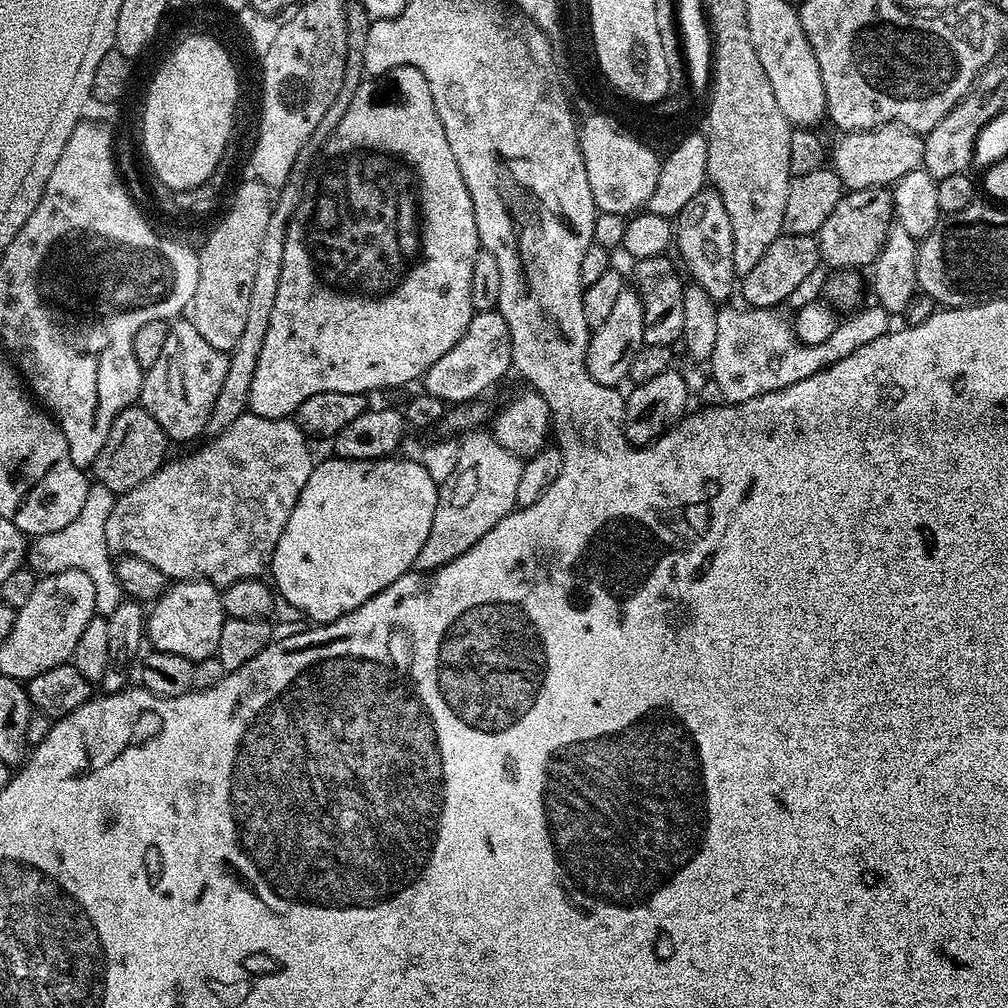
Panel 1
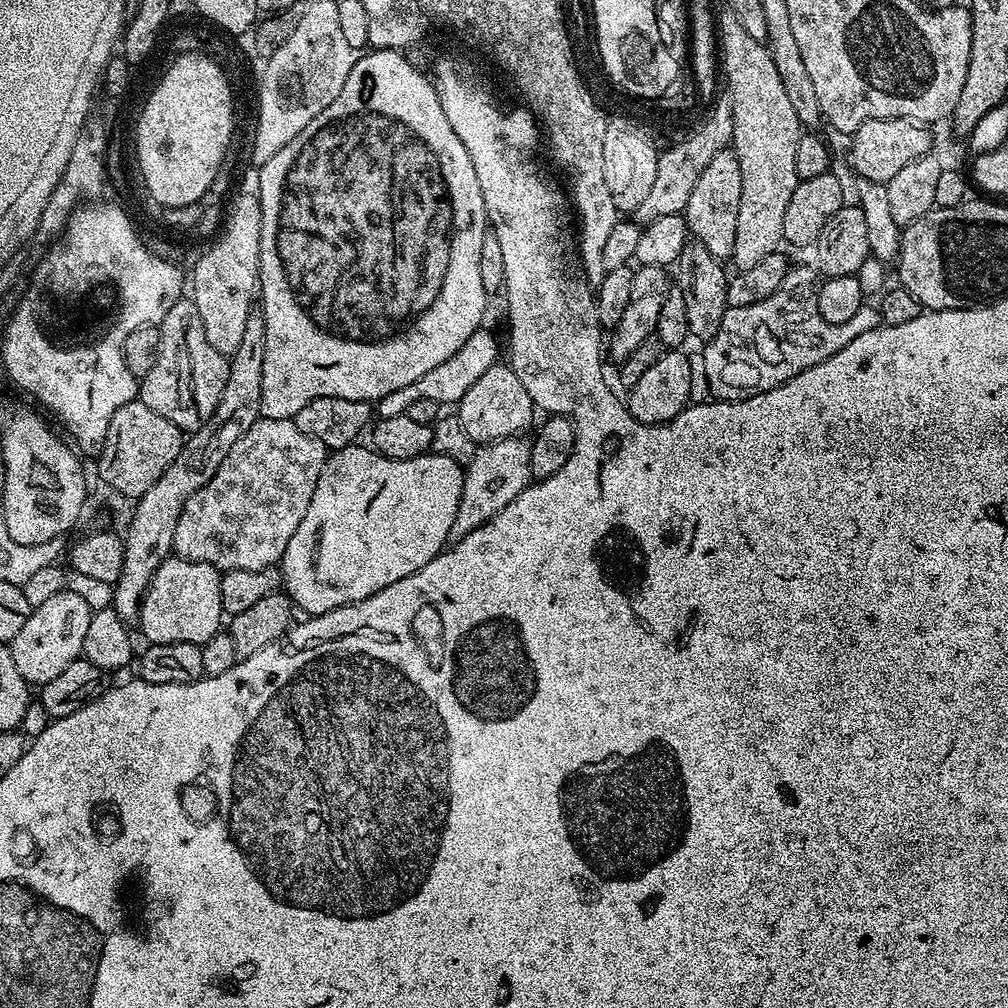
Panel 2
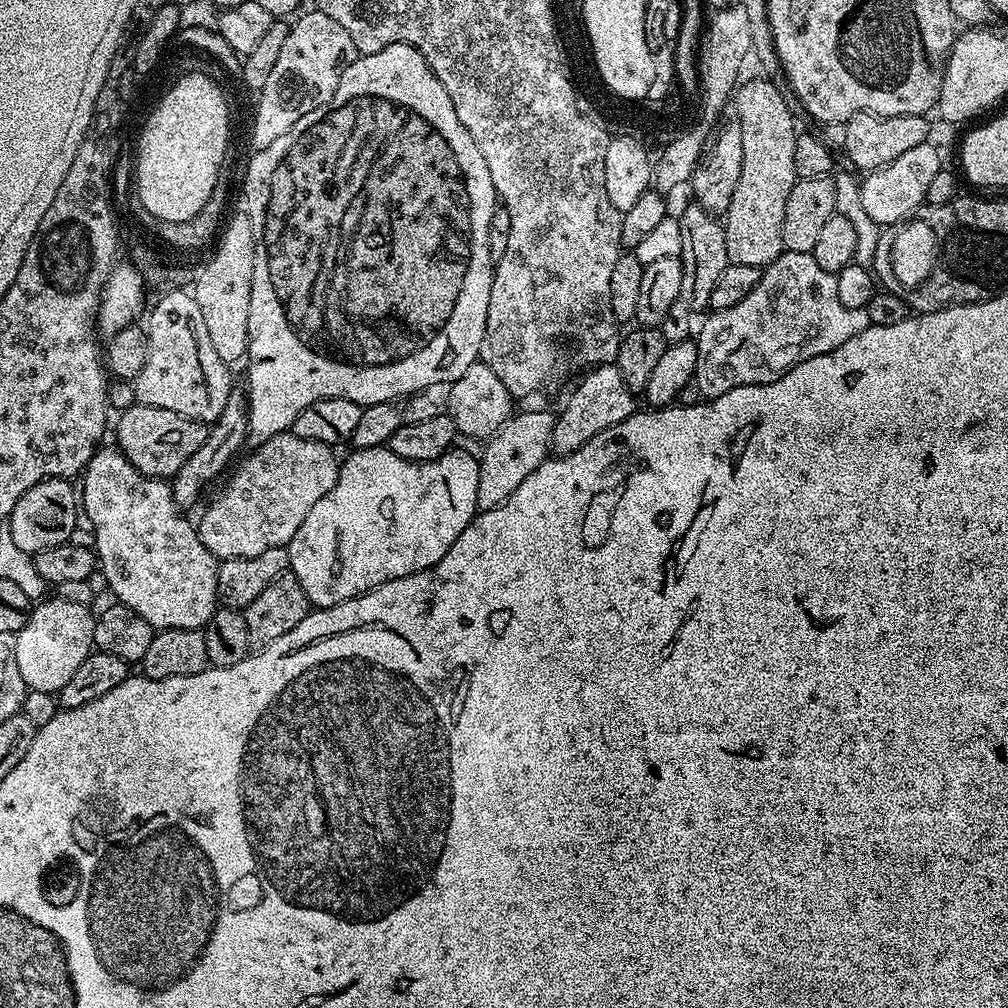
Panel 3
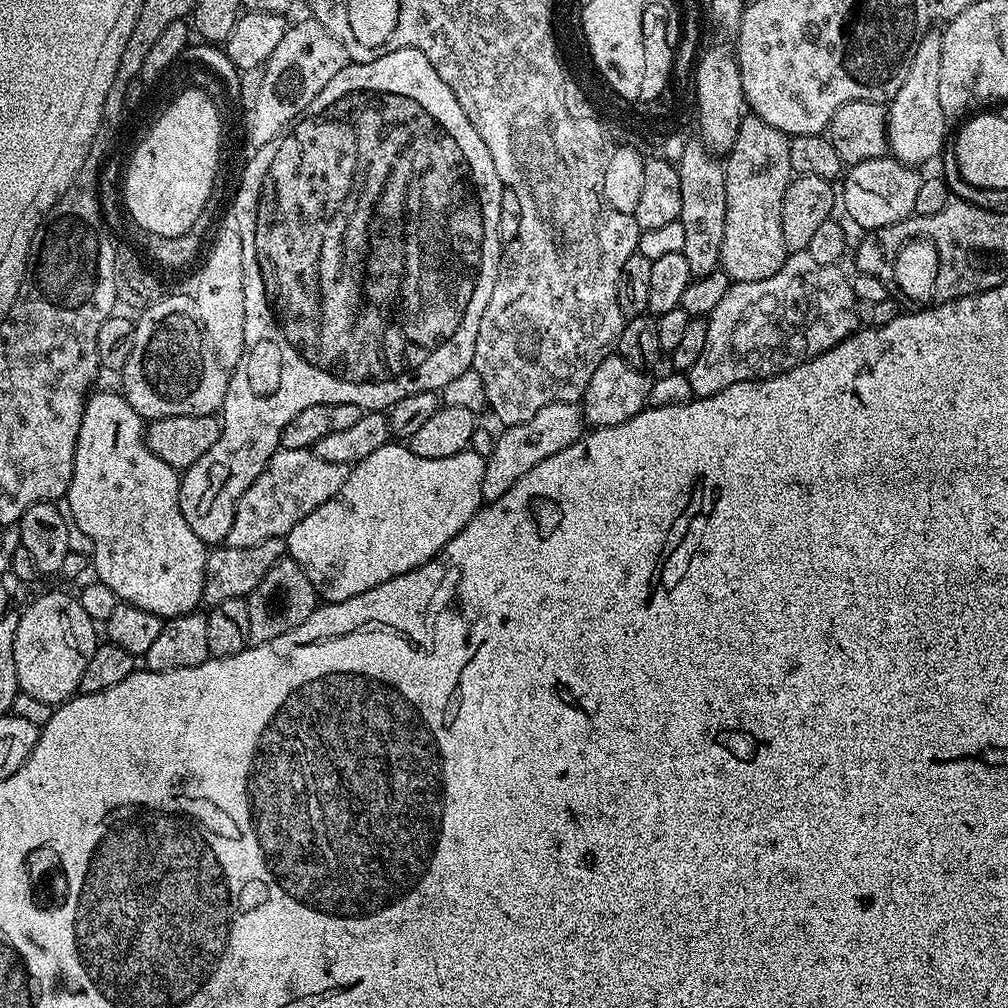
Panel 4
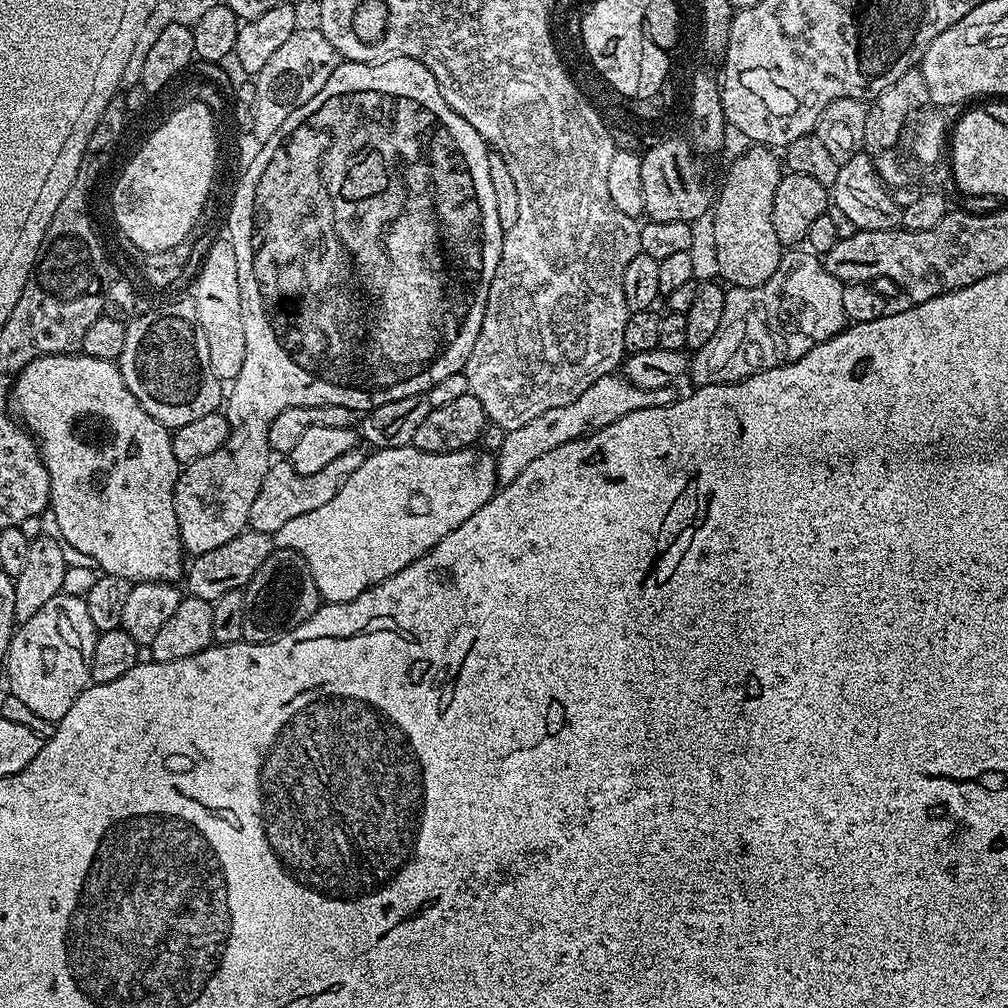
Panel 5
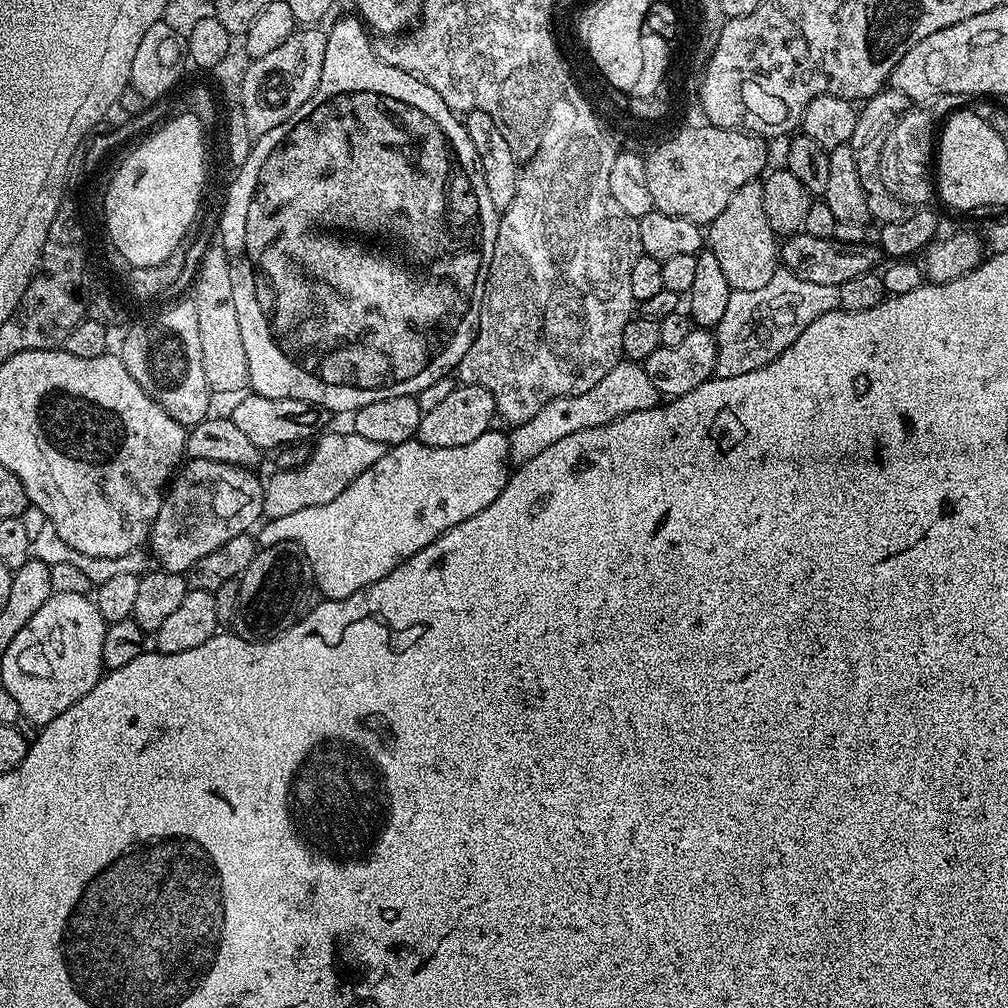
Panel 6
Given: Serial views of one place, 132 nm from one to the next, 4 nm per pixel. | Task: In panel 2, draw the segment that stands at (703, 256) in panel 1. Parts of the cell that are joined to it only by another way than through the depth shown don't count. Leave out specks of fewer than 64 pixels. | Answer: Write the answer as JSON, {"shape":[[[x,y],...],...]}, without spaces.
{"shape":[[[731,147],[724,148],[714,158],[710,158],[710,166],[702,170],[694,191],[690,194],[690,202],[686,202],[682,213],[688,223],[688,230],[693,240],[699,240],[714,258],[722,262],[731,261],[734,254],[734,230],[738,230],[738,202],[742,202],[742,166],[738,166],[738,158]]]}

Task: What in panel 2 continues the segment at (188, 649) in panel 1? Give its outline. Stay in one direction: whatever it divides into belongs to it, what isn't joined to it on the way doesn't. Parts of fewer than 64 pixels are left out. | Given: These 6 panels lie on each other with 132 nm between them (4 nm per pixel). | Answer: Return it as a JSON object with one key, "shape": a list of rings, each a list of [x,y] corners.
{"shape":[[[173,555],[158,566],[141,602],[138,626],[148,644],[165,644],[166,642],[194,642],[203,646],[221,631],[220,619],[226,613],[222,606],[219,568],[207,562],[183,560]]]}

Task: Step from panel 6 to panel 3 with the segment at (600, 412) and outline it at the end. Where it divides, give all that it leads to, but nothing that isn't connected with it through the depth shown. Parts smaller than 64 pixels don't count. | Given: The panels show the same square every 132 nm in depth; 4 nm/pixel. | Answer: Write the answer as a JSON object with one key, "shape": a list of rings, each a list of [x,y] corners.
{"shape":[[[517,411],[483,445],[484,453],[478,456],[480,473],[477,509],[496,508],[504,504],[506,498],[510,498],[510,494],[514,494],[514,490],[526,482],[526,474],[534,474],[541,462],[549,459],[555,421],[553,413]]]}

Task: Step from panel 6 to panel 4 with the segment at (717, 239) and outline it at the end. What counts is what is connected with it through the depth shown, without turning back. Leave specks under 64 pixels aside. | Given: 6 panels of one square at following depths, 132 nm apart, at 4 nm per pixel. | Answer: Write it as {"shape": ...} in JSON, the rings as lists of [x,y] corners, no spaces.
{"shape":[[[748,114],[740,121],[738,138],[723,161],[726,178],[726,231],[722,234],[720,268],[729,281],[758,282],[778,274],[790,253],[782,238],[782,198],[794,178],[789,137],[762,118]]]}

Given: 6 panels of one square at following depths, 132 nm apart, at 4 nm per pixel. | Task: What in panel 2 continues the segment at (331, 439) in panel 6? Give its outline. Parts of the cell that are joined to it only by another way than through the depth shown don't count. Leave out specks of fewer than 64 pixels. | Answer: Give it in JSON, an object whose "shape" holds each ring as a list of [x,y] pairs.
{"shape":[[[259,418],[230,447],[214,476],[185,502],[174,530],[172,552],[183,560],[207,562],[221,573],[277,567],[286,554],[290,538],[294,538],[294,530],[298,530],[310,507],[314,486],[318,486],[318,474],[322,474],[322,466],[329,455],[329,448],[318,442],[318,438],[310,438],[310,434],[298,430],[295,419]]]}

